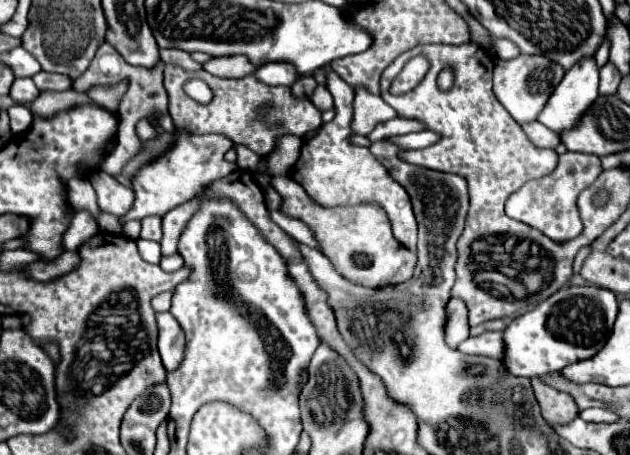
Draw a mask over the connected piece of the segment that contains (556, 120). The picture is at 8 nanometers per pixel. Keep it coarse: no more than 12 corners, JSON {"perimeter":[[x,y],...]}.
{"perimeter":[[598,67],[566,71],[538,121],[574,129],[598,97]]}

